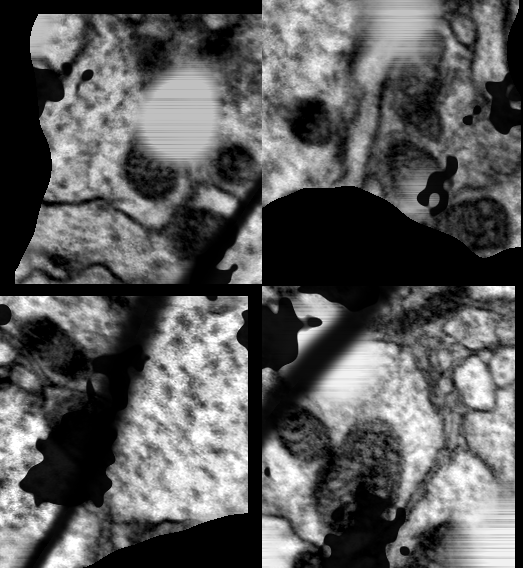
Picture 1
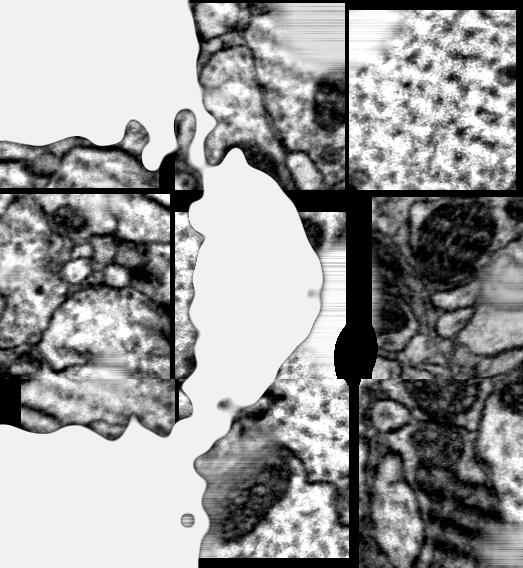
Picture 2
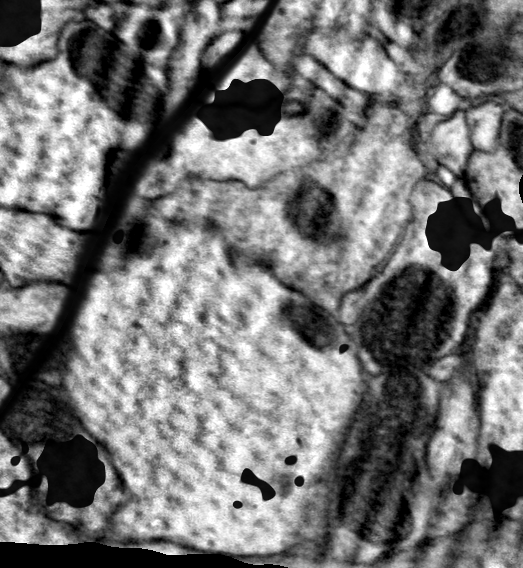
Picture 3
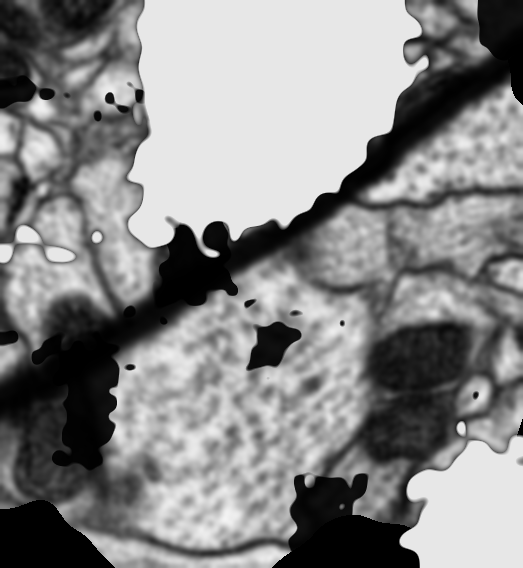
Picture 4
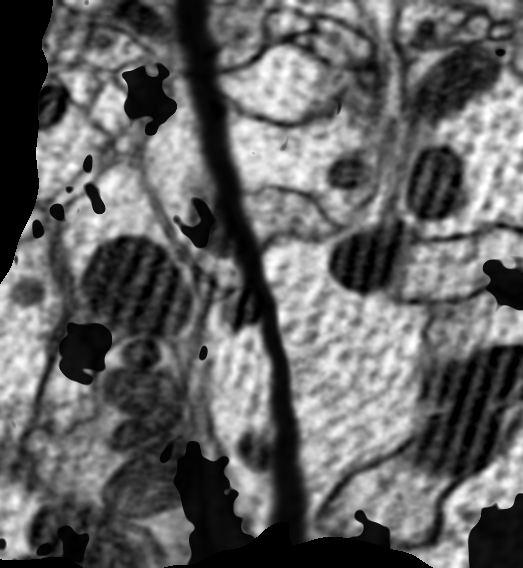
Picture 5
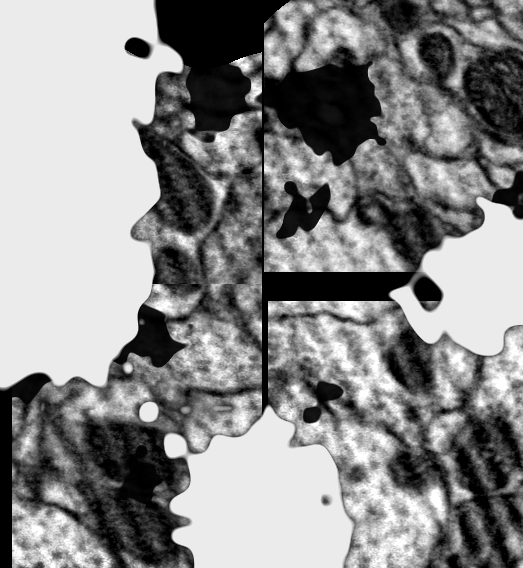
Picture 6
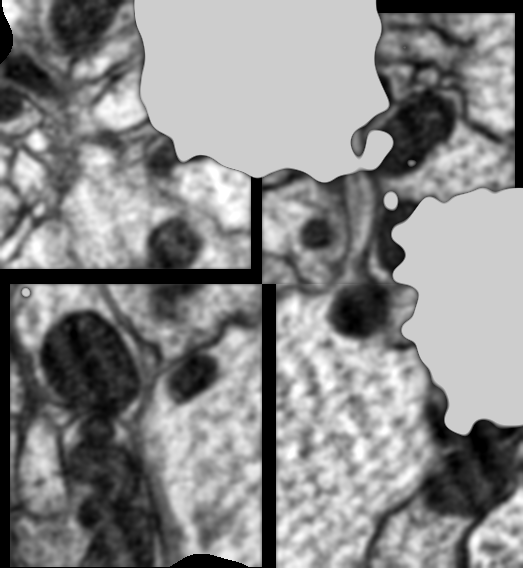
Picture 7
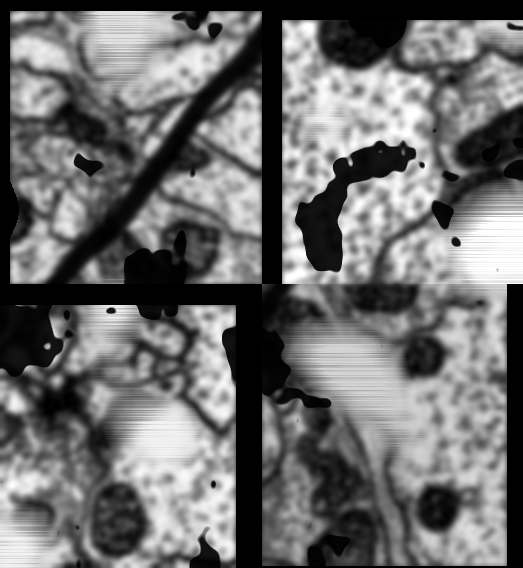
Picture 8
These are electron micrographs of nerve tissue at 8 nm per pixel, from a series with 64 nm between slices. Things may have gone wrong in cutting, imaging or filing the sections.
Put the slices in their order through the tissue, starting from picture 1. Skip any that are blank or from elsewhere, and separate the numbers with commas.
1, 8, 5, 7, 3, 4, 2, 6

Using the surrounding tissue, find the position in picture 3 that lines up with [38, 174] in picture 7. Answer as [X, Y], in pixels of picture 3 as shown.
[444, 136]

